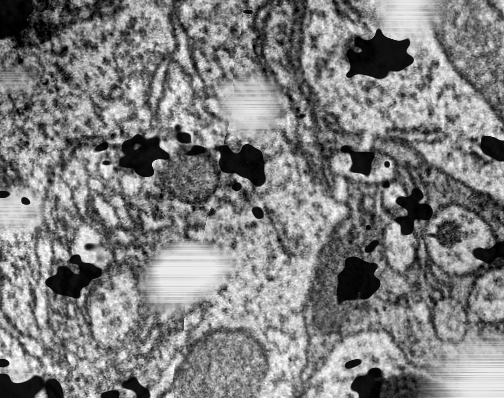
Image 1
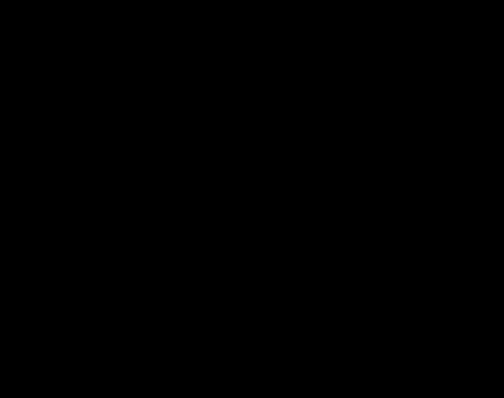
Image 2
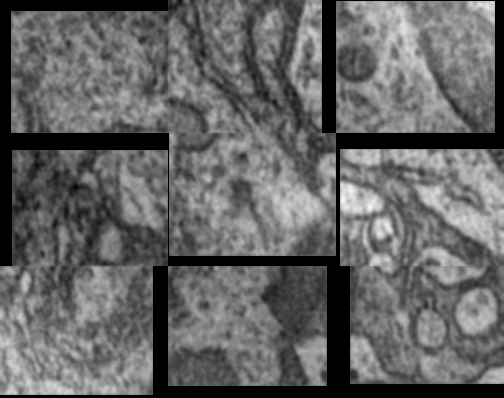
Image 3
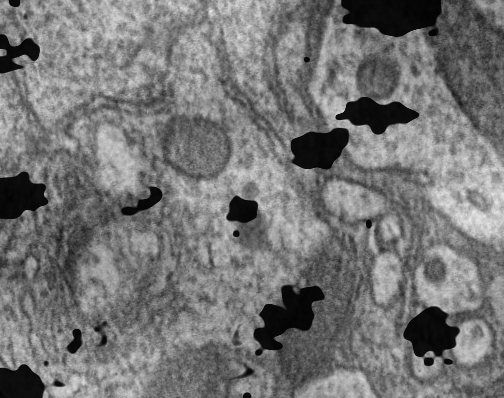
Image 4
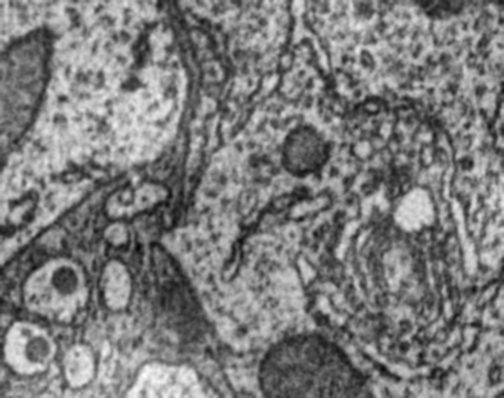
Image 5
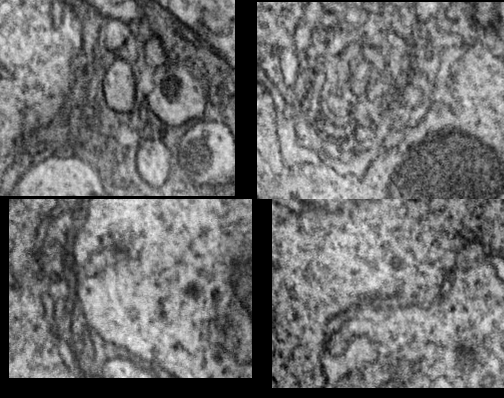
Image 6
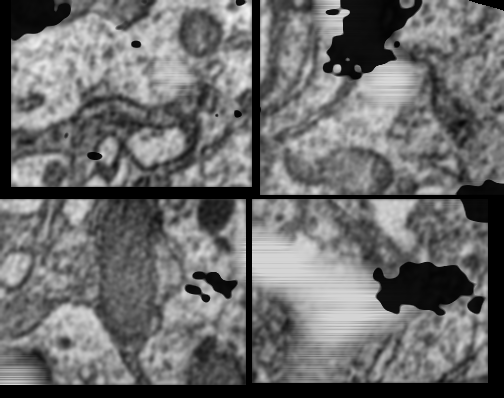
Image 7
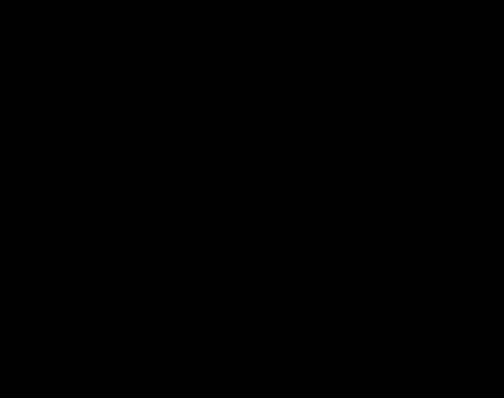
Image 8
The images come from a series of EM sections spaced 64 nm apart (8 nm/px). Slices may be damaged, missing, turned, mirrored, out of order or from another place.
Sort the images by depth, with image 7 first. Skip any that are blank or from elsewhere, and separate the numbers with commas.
7, 4, 3, 1, 5, 6

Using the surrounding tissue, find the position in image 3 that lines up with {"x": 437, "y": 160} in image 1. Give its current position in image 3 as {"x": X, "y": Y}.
{"x": 429, "y": 201}

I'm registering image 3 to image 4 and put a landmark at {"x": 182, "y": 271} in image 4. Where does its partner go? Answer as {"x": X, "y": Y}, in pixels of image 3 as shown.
{"x": 182, "y": 276}

